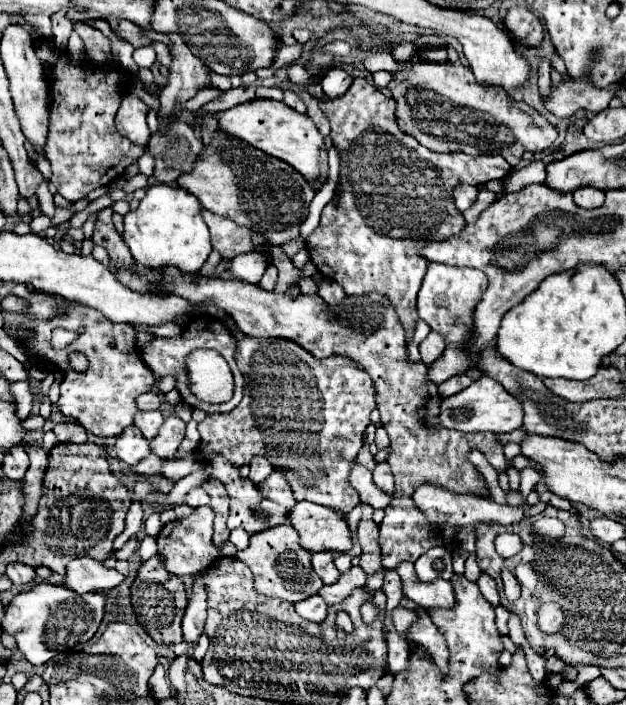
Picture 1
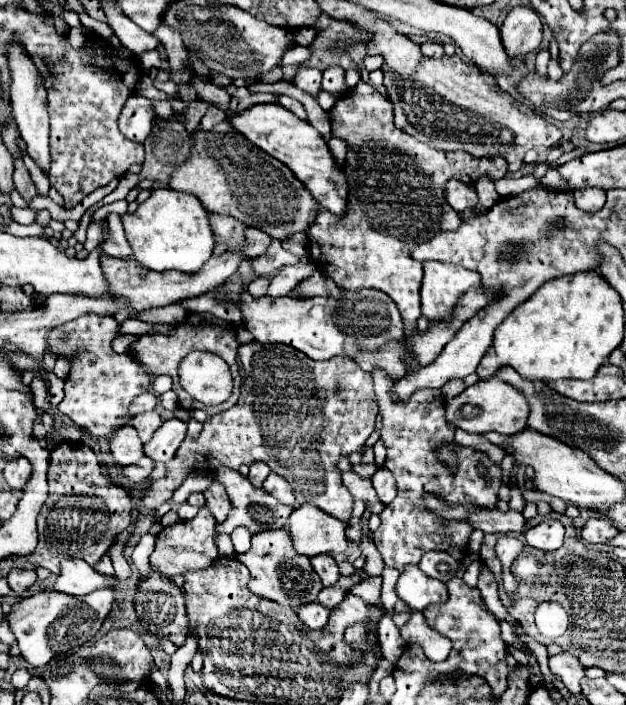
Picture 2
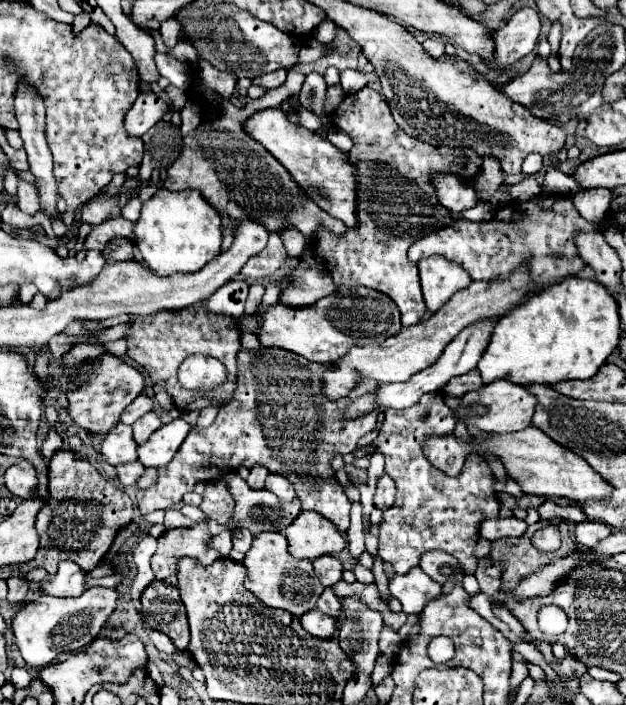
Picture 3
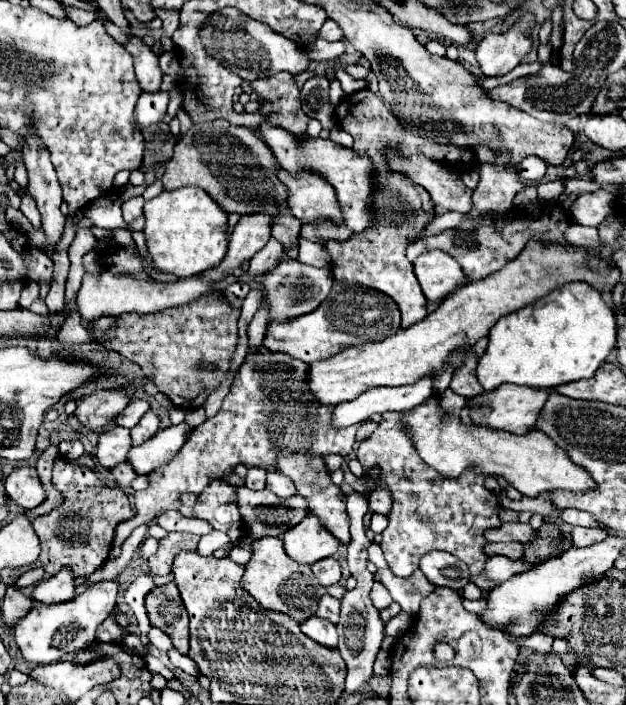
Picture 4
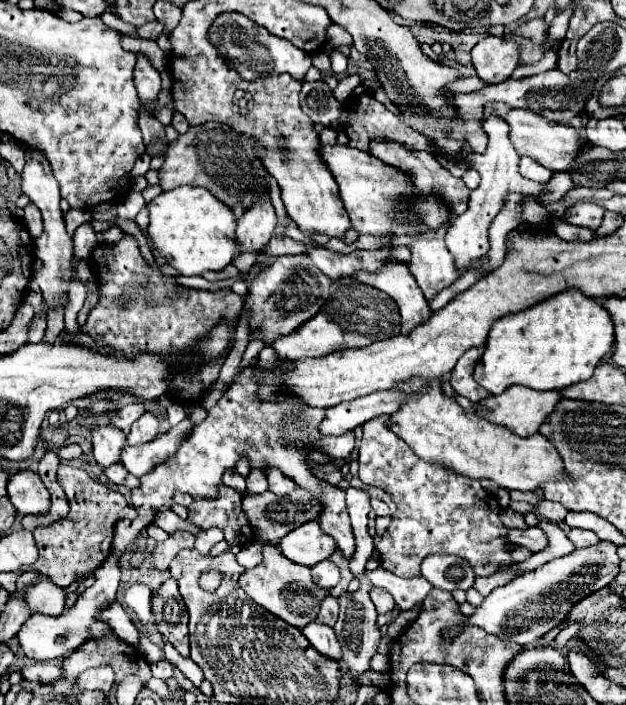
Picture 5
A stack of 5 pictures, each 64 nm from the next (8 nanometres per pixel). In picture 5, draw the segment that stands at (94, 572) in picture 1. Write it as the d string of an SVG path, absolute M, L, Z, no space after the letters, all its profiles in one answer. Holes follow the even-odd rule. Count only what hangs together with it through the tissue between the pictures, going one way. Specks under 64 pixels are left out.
M40 580L26 590L24 602L28 604L32 614L56 616L56 614L62 614L66 596L64 596L64 590L60 586L56 586L54 582Z

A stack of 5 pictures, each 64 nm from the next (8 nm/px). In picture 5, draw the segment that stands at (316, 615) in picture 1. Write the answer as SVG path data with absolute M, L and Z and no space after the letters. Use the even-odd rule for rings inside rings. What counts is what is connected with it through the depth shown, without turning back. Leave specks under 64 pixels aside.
M310 622L308 626L302 628L302 634L308 638L308 642L326 658L342 662L342 650L340 644L336 640L336 634L330 626L318 624L318 622Z

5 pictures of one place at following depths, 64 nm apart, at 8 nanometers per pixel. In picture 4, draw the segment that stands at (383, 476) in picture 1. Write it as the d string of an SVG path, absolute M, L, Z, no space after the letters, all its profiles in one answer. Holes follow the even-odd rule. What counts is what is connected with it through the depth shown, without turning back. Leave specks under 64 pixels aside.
M384 482L376 488L376 492L368 498L370 502L370 510L372 512L378 512L378 514L388 514L390 508L392 508L392 498L388 494L388 490L384 488Z

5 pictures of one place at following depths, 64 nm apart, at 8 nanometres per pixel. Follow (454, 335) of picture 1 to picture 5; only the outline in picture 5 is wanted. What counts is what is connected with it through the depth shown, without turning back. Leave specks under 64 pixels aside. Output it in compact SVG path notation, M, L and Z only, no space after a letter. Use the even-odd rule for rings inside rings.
M446 228L440 232L428 232L420 238L410 240L408 244L412 252L408 268L426 300L430 300L430 296L436 296L442 288L448 288L460 276L454 268L452 254L444 246L444 232Z

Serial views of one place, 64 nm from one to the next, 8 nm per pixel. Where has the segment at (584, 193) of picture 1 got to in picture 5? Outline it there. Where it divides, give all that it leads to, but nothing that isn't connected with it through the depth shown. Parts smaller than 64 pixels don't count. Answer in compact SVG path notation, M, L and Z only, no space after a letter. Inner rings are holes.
M580 202L576 206L572 206L566 214L564 214L564 220L568 224L574 224L574 226L580 226L580 228L590 228L590 230L598 230L598 226L602 224L602 216L604 216L604 208L602 206L596 206L596 204L590 204L590 202Z

